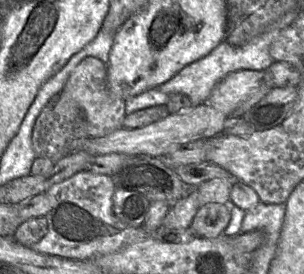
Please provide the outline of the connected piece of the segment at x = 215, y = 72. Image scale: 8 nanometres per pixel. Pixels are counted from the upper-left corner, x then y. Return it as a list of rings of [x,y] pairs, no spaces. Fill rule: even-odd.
[[[266,33],[240,47],[234,47],[222,41],[208,55],[182,69],[162,86],[127,99],[126,113],[131,115],[139,110],[167,104],[173,93],[188,96],[192,106],[206,103],[215,85],[228,74],[238,70],[264,71],[272,65],[275,61],[270,55],[269,48],[275,38],[276,33]]]

